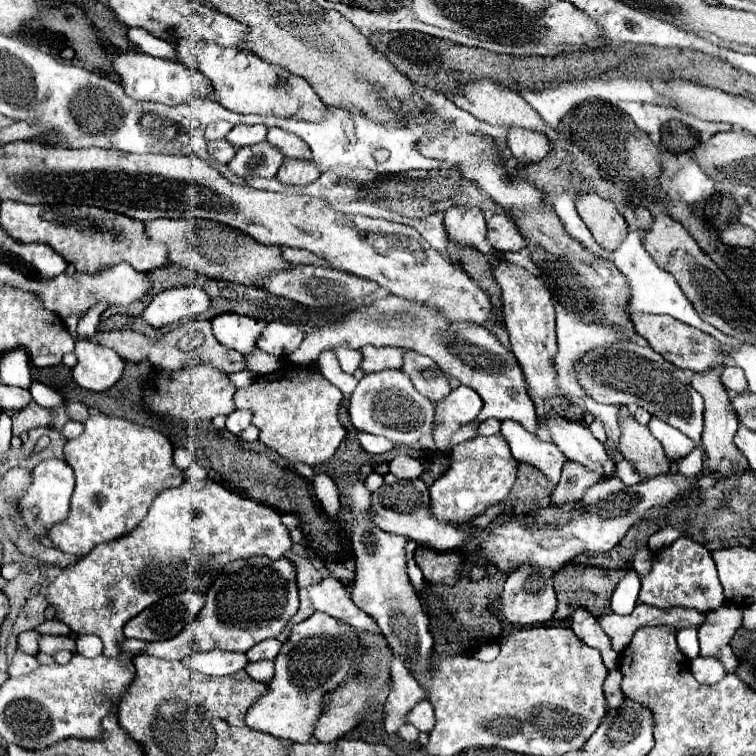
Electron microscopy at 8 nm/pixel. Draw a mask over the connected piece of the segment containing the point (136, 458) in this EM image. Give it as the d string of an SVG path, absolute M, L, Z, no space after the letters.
M108 414L90 416L84 422L82 436L66 442L66 460L74 468L76 488L72 492L68 518L54 524L48 532L54 548L66 554L84 556L96 544L132 532L162 490L184 482L184 472L174 466L172 452L170 440L148 426Z

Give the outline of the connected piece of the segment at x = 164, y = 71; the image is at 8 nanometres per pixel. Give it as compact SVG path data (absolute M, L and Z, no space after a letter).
M130 50L124 54L114 54L112 64L120 74L120 84L124 92L134 100L150 100L176 106L180 102L190 100L192 96L208 96L208 80L204 80L204 76L200 76L200 72L196 72L194 68L184 68L184 64L180 64L178 60L154 58L150 54Z

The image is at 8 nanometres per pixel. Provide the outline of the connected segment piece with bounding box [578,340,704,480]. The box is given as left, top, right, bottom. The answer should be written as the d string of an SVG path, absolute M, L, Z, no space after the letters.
M624 342L624 346L618 346L614 344L612 348L600 348L596 352L590 352L582 358L582 364L578 368L578 380L582 382L582 386L586 388L586 392L598 400L598 402L604 402L604 404L614 404L614 406L640 406L644 410L648 410L650 414L656 414L656 416L664 416L664 420L668 420L668 424L672 424L674 428L678 428L680 432L688 434L694 442L696 442L696 448L688 454L688 458L682 458L680 460L680 466L678 466L678 472L682 476L686 476L688 480L694 480L696 476L700 476L700 472L704 470L704 450L700 446L700 436L702 436L702 428L704 428L704 400L702 396L690 386L688 382L688 376L684 370L676 368L674 364L670 364L668 360L664 360L660 354L656 354L652 348L646 348L646 346L638 346L634 342Z

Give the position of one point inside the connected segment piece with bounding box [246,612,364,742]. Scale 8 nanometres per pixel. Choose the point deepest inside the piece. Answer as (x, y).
(319, 655)

